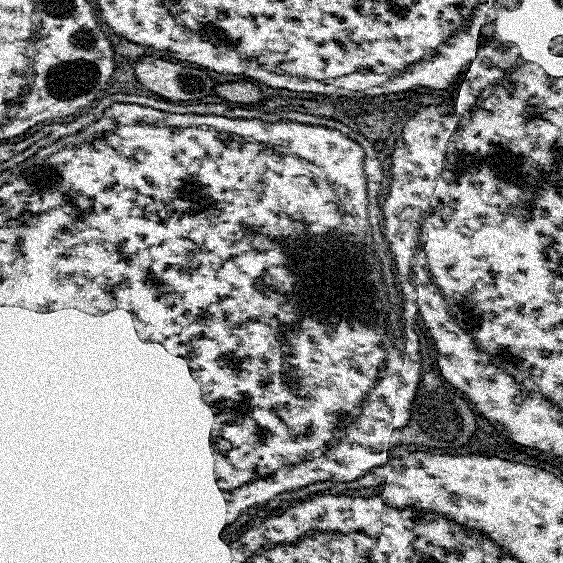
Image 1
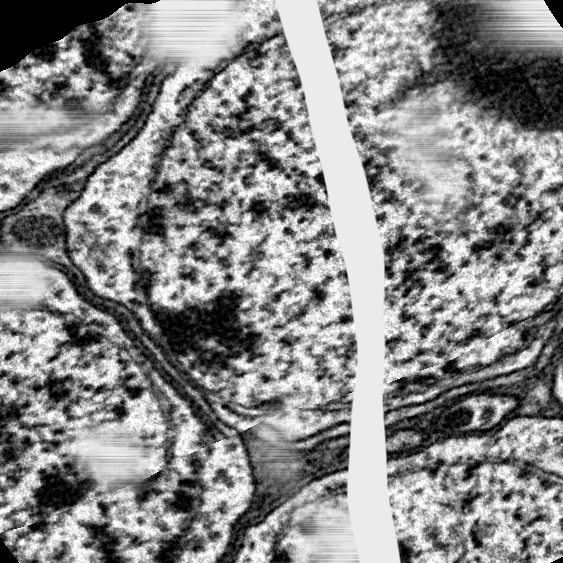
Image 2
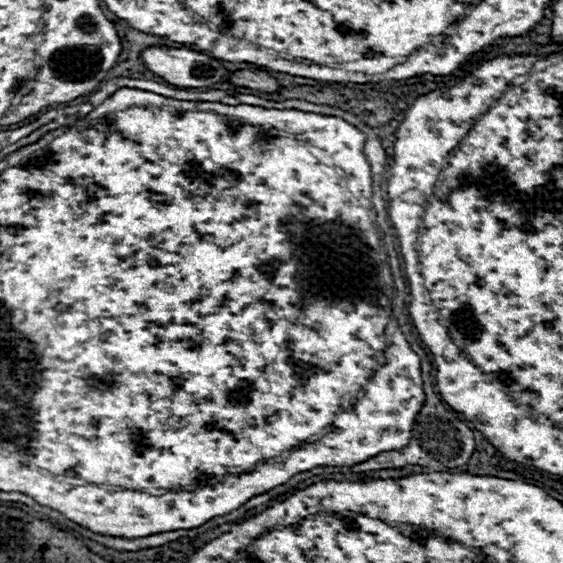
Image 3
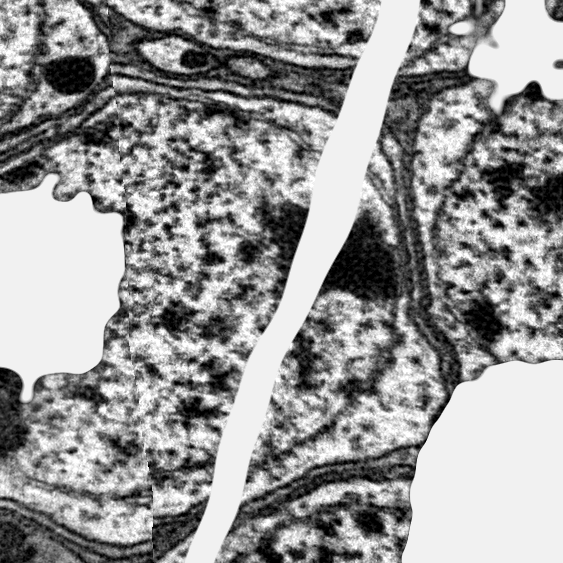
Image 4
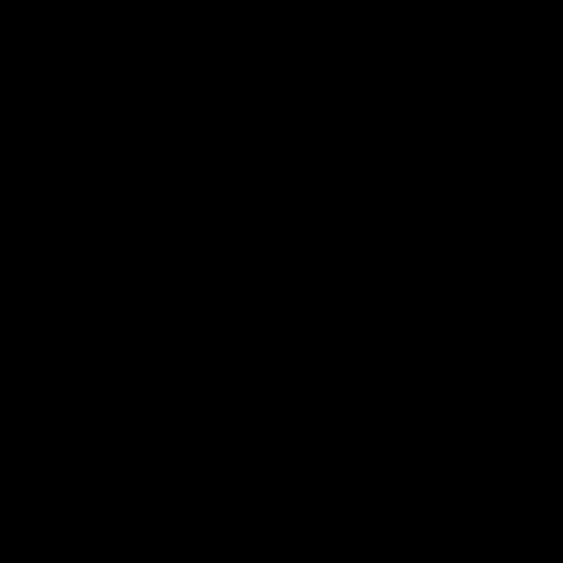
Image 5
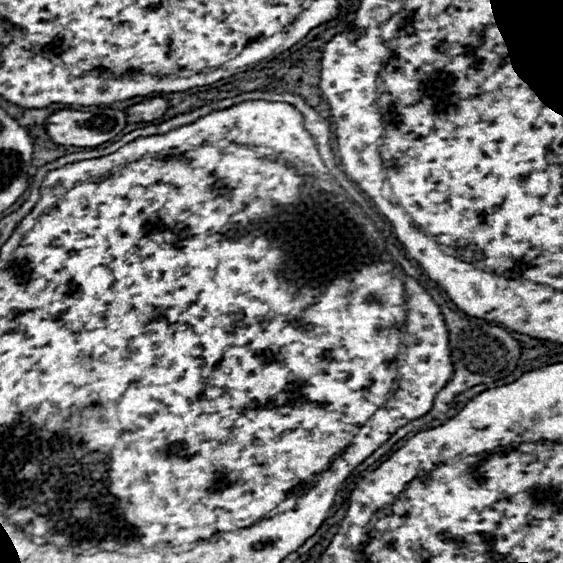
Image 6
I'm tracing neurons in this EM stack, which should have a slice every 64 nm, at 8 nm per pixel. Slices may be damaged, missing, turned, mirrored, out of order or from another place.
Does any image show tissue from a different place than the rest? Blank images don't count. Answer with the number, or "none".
none

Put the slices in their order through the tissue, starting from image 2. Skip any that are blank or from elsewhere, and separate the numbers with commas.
2, 4, 3, 1, 6

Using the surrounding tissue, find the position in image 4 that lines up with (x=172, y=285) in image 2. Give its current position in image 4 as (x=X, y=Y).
(x=362, y=319)

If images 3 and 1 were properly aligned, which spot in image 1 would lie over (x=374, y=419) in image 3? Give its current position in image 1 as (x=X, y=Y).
(x=370, y=436)

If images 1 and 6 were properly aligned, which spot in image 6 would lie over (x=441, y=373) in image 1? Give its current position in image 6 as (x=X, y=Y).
(x=468, y=313)

